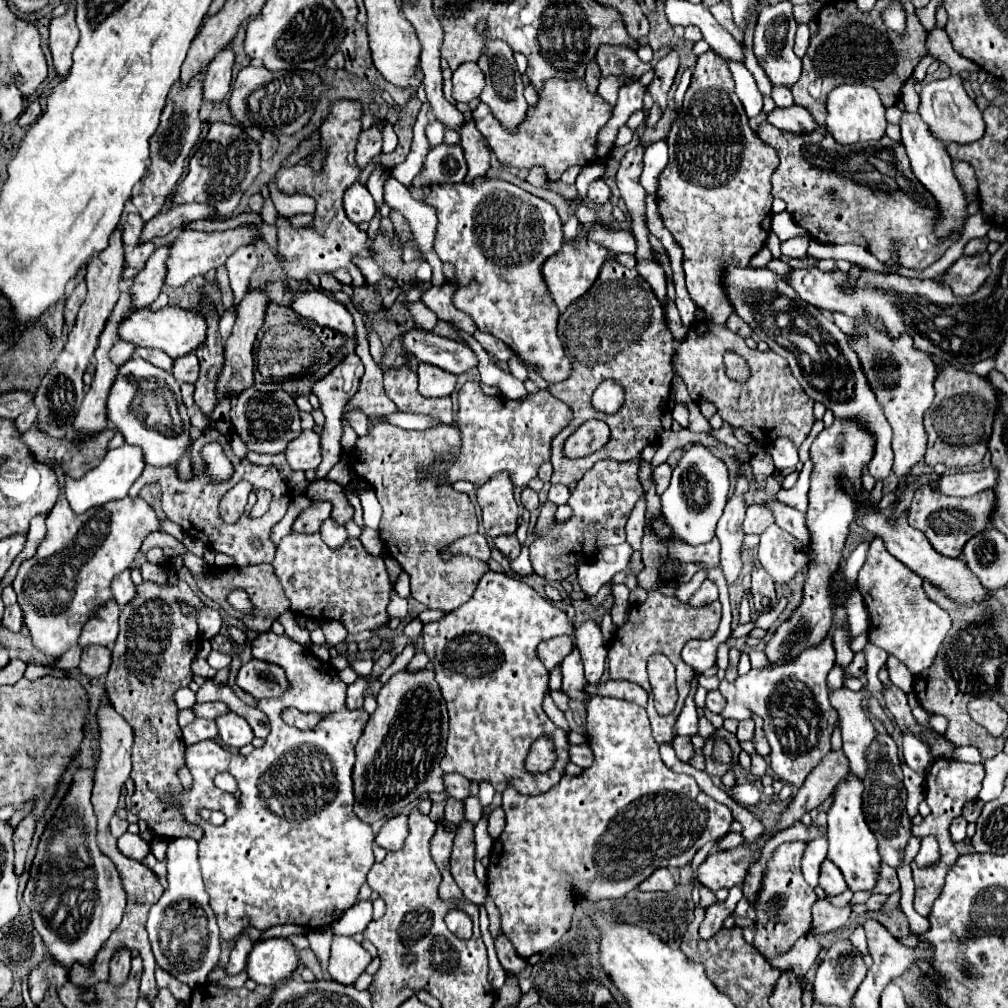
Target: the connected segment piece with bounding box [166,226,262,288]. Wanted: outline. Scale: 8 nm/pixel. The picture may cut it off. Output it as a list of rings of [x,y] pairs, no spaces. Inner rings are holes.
[[[240,226],[240,228],[232,228],[232,230],[224,230],[224,232],[198,232],[198,230],[184,230],[180,232],[180,236],[172,242],[172,256],[168,260],[168,276],[166,276],[166,284],[172,288],[184,286],[188,280],[196,278],[196,276],[204,276],[210,270],[216,270],[218,266],[222,266],[238,248],[242,246],[252,246],[258,240],[262,240],[260,230],[258,228],[248,228],[248,226]]]

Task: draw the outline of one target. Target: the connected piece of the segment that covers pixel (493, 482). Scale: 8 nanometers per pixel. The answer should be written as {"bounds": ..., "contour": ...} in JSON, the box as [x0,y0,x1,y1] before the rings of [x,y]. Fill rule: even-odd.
{"bounds":[476,472,518,538],"contour":[[[508,472],[494,474],[476,490],[482,508],[482,526],[490,538],[514,534],[518,528],[518,504],[514,500],[514,482]]]}

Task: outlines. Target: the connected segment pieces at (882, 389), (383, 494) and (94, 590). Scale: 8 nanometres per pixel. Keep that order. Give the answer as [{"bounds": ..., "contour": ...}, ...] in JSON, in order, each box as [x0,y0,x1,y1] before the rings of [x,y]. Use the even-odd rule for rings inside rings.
[{"bounds":[850,316,938,496],"contour":[[[870,316],[856,318],[856,328],[854,334],[850,336],[850,346],[858,354],[862,370],[870,382],[872,392],[876,394],[876,400],[884,408],[884,414],[894,430],[892,438],[892,450],[894,450],[894,472],[900,476],[900,492],[902,496],[904,486],[906,486],[906,472],[918,464],[924,456],[926,448],[926,436],[924,436],[924,426],[922,426],[922,416],[932,404],[934,398],[934,380],[938,374],[938,368],[928,352],[916,350],[912,338],[906,334],[900,336],[890,336],[884,332],[884,324],[872,328]]]},{"bounds":[350,424,488,612],"contour":[[[376,424],[370,434],[358,438],[356,448],[350,454],[350,464],[356,476],[372,484],[376,490],[378,502],[382,506],[380,532],[388,536],[388,542],[392,542],[386,544],[386,550],[410,576],[412,596],[426,608],[438,608],[442,612],[452,612],[458,606],[466,604],[472,598],[476,580],[480,580],[480,576],[488,570],[488,562],[480,562],[474,558],[450,558],[450,560],[442,558],[442,548],[448,548],[452,542],[456,542],[462,536],[478,532],[474,504],[466,494],[454,492],[452,486],[444,486],[442,492],[434,490],[438,474],[456,458],[458,450],[460,450],[460,432],[456,432],[456,426],[436,426],[428,430],[402,430],[390,424]]]},{"bounds":[12,486,160,658],"contour":[[[62,486],[62,496],[52,508],[52,512],[46,518],[46,536],[34,554],[34,558],[22,562],[12,588],[16,594],[24,596],[24,582],[36,568],[40,568],[48,556],[68,556],[68,564],[76,566],[74,572],[74,594],[72,602],[68,604],[64,616],[24,616],[26,628],[30,630],[32,636],[32,646],[50,656],[50,658],[60,658],[66,650],[78,644],[82,626],[98,614],[98,608],[102,608],[110,598],[110,582],[116,574],[128,570],[140,550],[142,538],[146,538],[150,532],[160,530],[160,522],[154,514],[154,510],[142,500],[142,498],[122,498],[122,500],[112,500],[100,508],[92,508],[84,514],[76,514],[70,504],[66,502],[64,496],[64,486]]]}]

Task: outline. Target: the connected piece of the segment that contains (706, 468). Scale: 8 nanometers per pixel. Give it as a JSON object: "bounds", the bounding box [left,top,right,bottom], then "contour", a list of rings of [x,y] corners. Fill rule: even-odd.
{"bounds":[662,444,728,546],"contour":[[[694,444],[686,450],[682,460],[672,472],[672,480],[668,490],[662,494],[662,520],[664,526],[670,528],[670,534],[676,540],[682,540],[690,546],[706,544],[714,538],[716,522],[722,516],[724,504],[728,500],[728,470],[726,464],[716,458],[702,444]]]}

